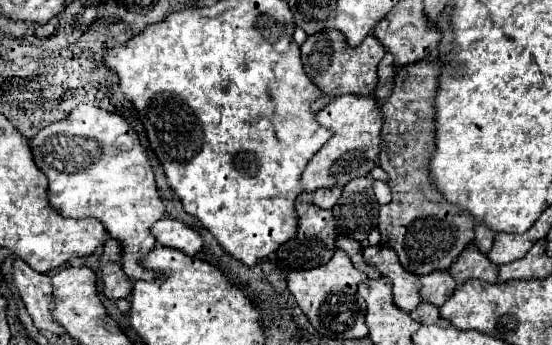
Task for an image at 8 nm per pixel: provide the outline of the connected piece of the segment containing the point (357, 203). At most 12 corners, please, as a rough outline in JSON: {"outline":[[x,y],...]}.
{"outline":[[372,176],[344,186],[336,232],[362,242],[376,228]]}

